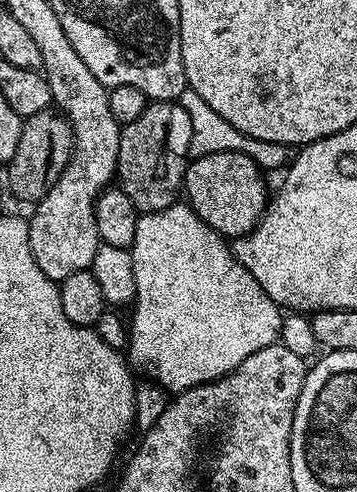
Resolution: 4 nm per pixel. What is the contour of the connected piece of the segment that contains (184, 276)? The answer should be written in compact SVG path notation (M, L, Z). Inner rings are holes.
M175 201L171 207L163 211L139 214L136 221L136 241L132 241L128 250L131 253L132 270L135 274L135 295L132 302L134 316L129 316L128 319L128 362L135 372L143 371L147 380L157 383L166 392L181 393L188 389L189 383L199 383L200 378L228 374L236 370L245 359L252 357L252 353L260 353L260 349L270 347L283 338L283 308L274 303L272 297L268 297L268 293L260 289L260 281L256 281L256 277L252 277L252 273L248 273L248 269L240 265L240 261L236 261L231 244L218 232L213 231L185 202Z

